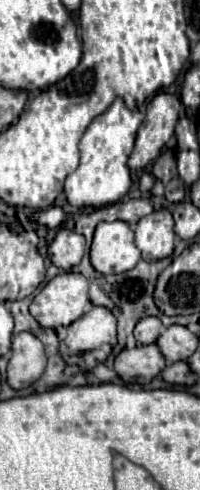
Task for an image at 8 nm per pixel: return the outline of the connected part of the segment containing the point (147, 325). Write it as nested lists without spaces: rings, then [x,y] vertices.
[[[147,316],[135,326],[135,340],[137,344],[153,344],[161,332],[163,332],[161,320],[155,316]]]

